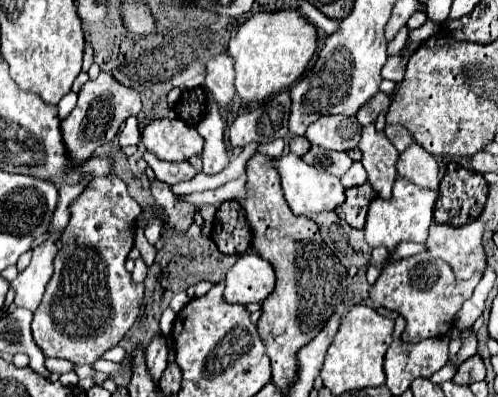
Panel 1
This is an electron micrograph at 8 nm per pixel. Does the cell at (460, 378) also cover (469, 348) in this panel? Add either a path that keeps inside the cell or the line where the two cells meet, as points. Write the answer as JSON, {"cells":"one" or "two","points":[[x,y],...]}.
{"cells":"two","points":[[457,368],[461,367],[462,363],[465,363],[467,360],[470,360],[475,354],[477,354]]}

